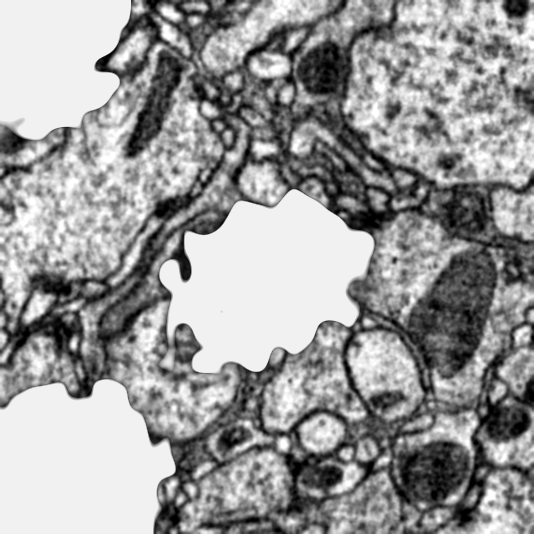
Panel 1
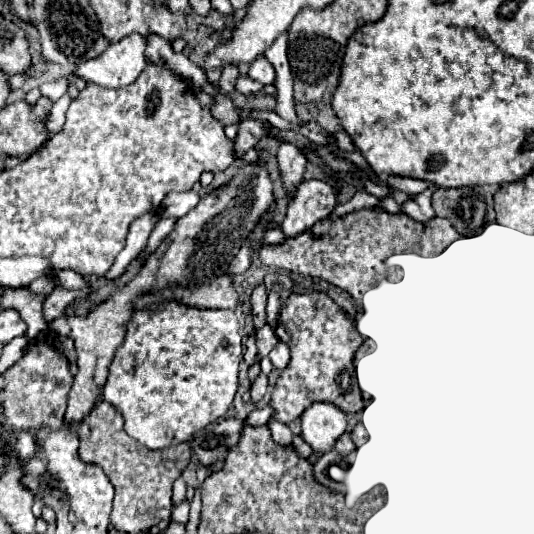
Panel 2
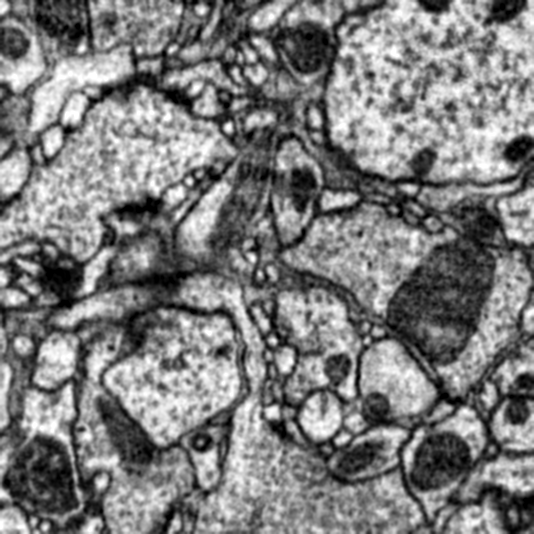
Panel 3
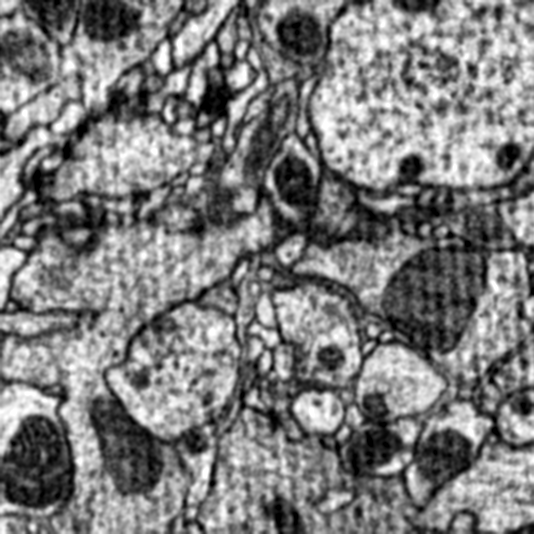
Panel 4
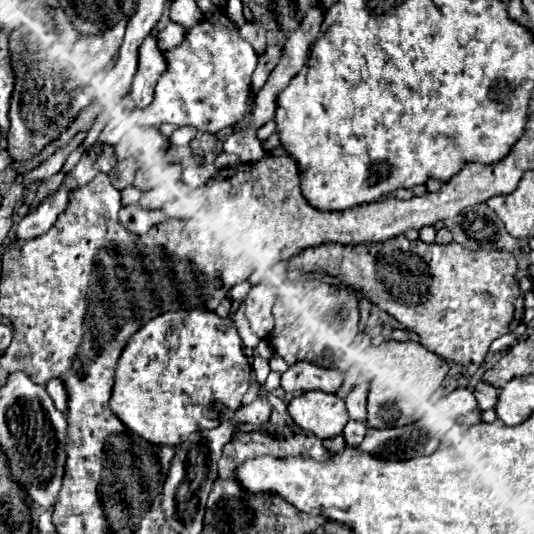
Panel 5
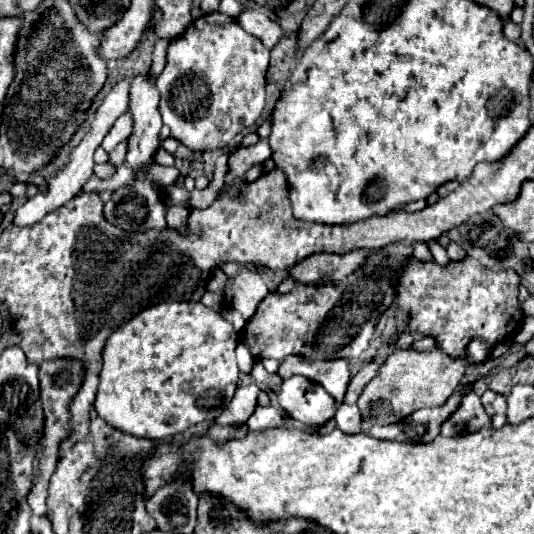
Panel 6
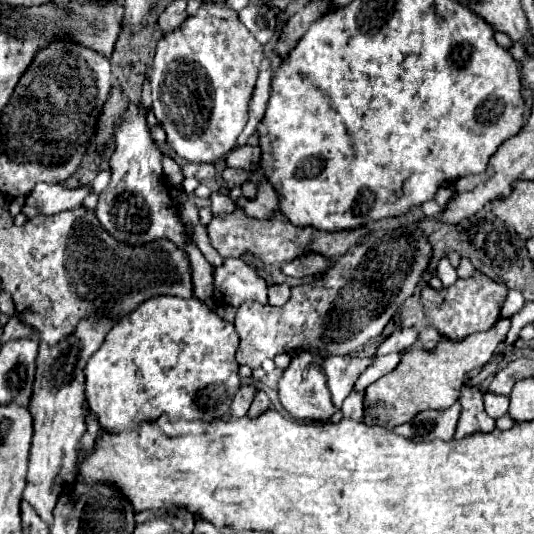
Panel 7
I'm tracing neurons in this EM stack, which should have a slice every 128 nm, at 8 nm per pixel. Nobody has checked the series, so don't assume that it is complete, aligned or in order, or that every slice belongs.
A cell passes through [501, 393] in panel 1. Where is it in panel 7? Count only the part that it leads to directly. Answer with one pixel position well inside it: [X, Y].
[497, 406]

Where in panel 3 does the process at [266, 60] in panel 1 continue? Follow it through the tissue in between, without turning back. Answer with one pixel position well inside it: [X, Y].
[256, 75]

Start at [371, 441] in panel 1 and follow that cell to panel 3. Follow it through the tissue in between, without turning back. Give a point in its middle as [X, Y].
[356, 423]

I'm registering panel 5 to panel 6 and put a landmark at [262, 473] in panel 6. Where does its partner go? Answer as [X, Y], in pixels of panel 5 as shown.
[269, 480]

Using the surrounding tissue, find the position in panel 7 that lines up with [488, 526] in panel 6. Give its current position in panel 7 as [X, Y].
[488, 526]

